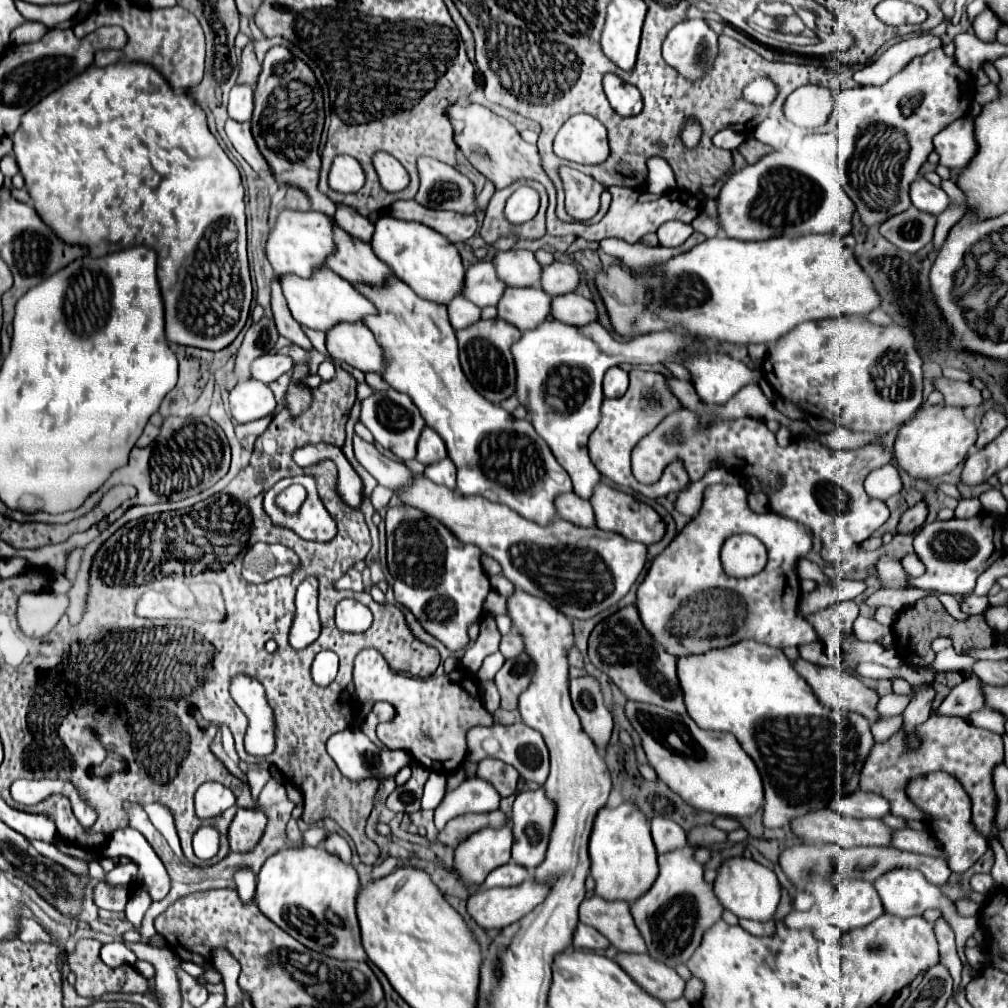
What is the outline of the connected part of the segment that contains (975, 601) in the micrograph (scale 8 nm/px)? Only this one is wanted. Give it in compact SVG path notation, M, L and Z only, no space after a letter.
M969 595L965 597L961 603L959 603L961 611L967 613L967 615L979 615L983 613L987 607L989 607L989 601L987 597L979 597L979 595Z

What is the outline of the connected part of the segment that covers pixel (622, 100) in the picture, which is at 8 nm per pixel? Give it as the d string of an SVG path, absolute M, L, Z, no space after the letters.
M605 75L603 77L603 89L605 89L605 95L607 95L611 107L619 115L631 117L631 115L641 113L641 109L643 109L641 93L633 85L625 83L621 77Z

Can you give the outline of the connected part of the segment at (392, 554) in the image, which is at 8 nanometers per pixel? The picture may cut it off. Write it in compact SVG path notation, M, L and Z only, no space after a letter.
M397 505L387 509L387 567L393 575L395 601L407 607L421 627L457 653L469 643L467 627L481 617L483 601L491 591L475 545L463 545L437 519L419 509Z

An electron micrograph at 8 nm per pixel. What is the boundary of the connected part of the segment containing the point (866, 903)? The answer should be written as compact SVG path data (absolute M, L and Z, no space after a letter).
M837 883L831 899L821 903L821 909L841 931L865 927L883 915L883 903L873 883Z

